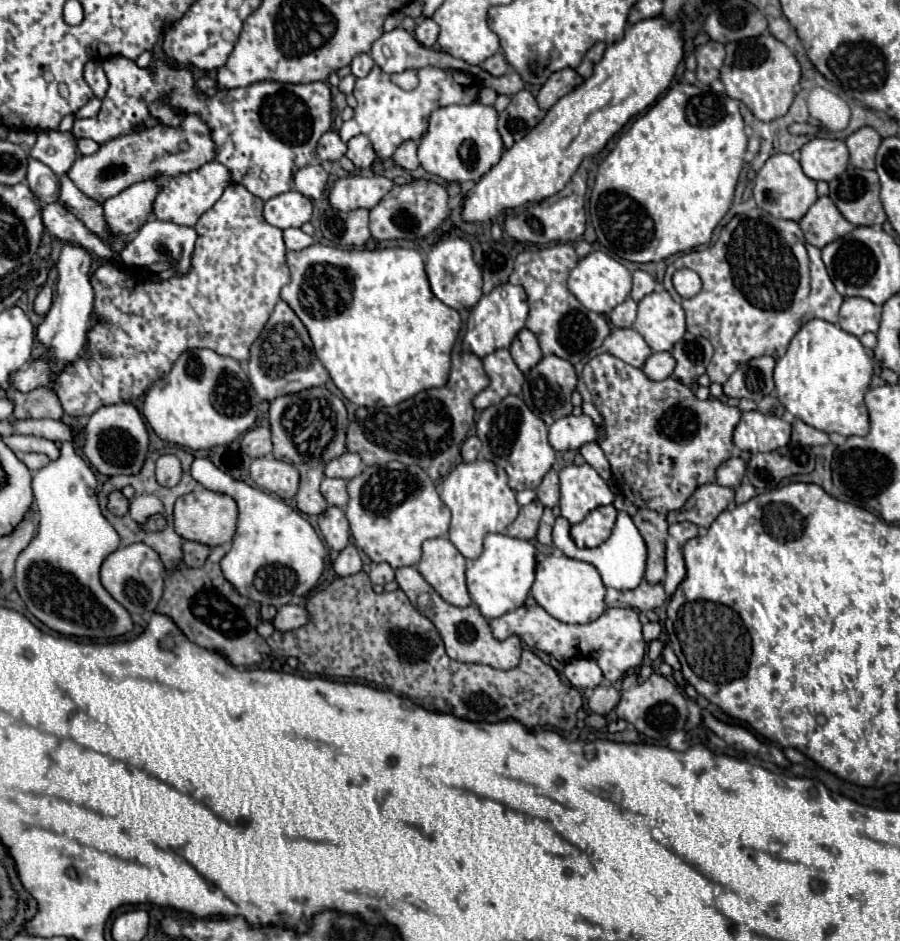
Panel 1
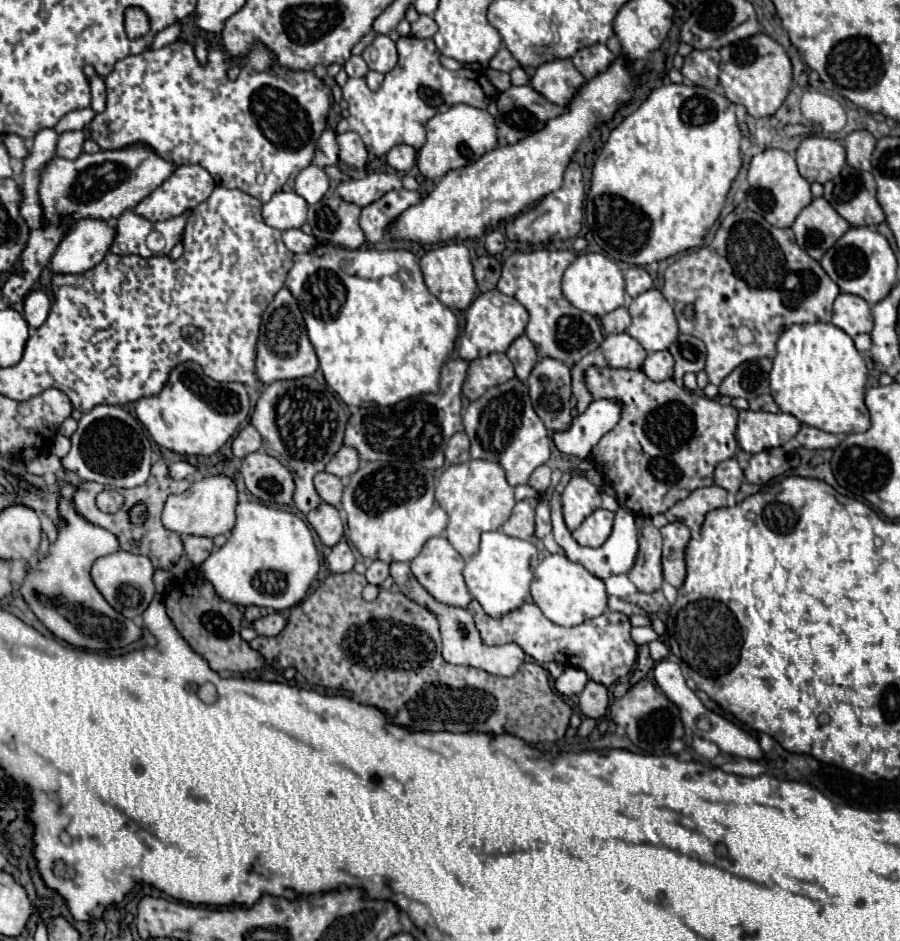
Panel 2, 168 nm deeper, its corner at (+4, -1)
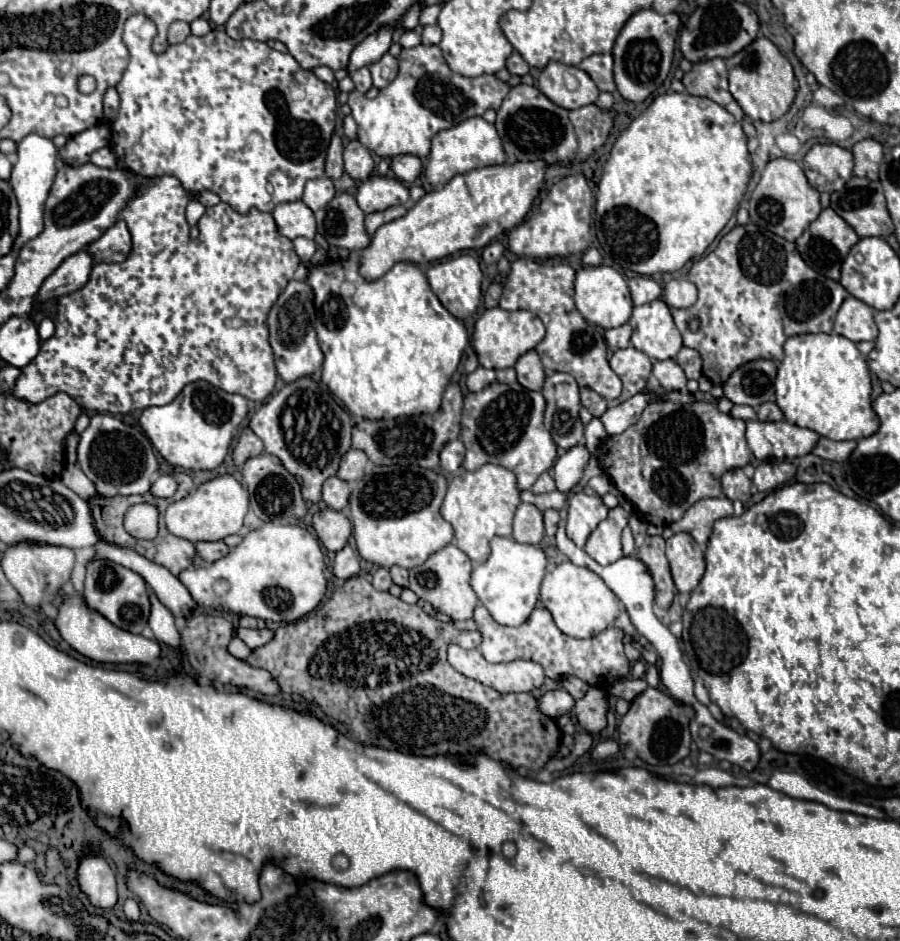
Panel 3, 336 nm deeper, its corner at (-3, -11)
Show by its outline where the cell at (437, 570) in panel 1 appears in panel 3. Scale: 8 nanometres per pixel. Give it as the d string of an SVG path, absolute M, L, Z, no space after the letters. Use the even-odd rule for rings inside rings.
M447 544L445 548L429 556L421 566L409 570L409 588L421 600L429 602L435 610L451 616L453 620L469 620L473 618L473 610L477 606L477 596L469 586L471 570L471 560L455 544Z

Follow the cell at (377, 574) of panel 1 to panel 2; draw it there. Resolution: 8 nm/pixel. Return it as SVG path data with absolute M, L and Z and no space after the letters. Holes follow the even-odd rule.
M374 560L374 562L368 566L368 570L366 570L364 576L366 576L366 580L368 580L370 584L380 586L380 584L388 578L388 564L382 562L382 560Z

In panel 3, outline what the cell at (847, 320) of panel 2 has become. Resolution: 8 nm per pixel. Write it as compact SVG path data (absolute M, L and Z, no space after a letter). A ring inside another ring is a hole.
M847 296L837 312L833 330L855 344L863 340L873 342L877 338L877 326L873 322L873 308L853 296Z

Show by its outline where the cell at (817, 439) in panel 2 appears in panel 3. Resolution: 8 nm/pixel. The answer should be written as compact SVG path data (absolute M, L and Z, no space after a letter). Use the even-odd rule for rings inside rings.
M819 438L819 442L813 448L813 454L825 460L835 460L835 462L845 462L849 454L855 450L857 442L833 442L829 438Z

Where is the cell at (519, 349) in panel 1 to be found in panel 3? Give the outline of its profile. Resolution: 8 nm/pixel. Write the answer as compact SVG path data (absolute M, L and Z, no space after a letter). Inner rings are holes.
M535 350L525 352L517 360L515 370L517 370L517 380L519 380L521 386L525 386L527 390L541 390L543 380L545 380L545 372L543 372L541 358Z

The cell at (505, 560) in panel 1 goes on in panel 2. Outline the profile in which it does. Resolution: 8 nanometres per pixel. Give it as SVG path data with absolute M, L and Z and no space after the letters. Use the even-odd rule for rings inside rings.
M500 530L484 532L478 554L466 560L464 580L470 594L482 604L482 608L492 618L502 618L524 604L526 596L530 594L530 582L536 564L538 564L538 550L532 542L512 538Z

